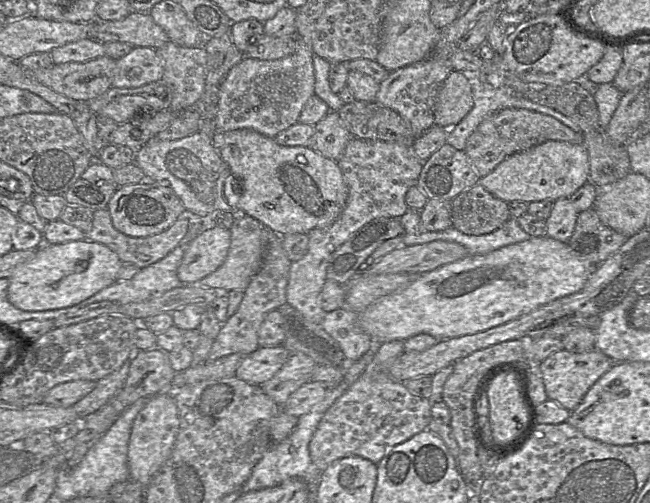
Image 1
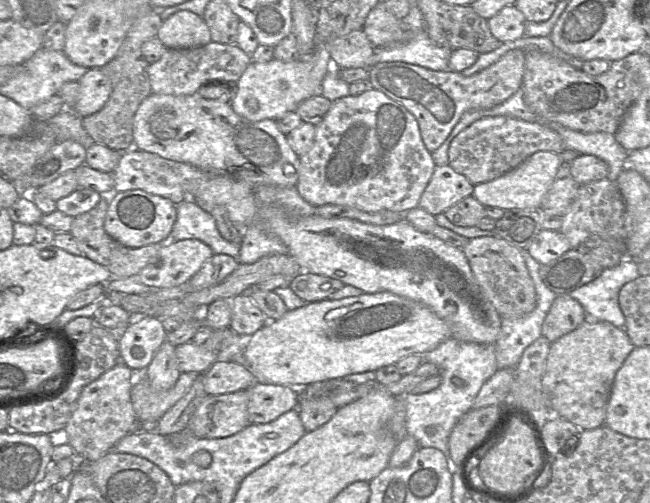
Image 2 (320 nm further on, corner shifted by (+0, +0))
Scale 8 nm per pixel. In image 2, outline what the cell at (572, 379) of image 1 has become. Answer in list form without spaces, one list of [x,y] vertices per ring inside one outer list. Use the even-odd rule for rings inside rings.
[[[587,319],[575,330],[552,342],[542,387],[553,413],[581,430],[604,426],[615,375],[634,348],[624,328],[592,319]]]

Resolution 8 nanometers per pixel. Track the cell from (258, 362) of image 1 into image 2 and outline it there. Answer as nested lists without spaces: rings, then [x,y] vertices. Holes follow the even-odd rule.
[[[217,361],[204,373],[203,383],[206,394],[215,396],[248,390],[256,379],[246,367],[236,362]]]

